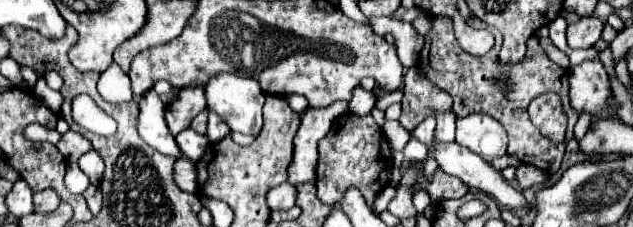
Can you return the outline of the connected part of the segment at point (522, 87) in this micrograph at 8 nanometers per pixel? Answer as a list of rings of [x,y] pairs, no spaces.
[[[434,16],[432,28],[426,34],[424,48],[418,58],[418,68],[424,72],[424,76],[430,82],[434,82],[436,86],[442,86],[452,96],[452,100],[454,100],[452,110],[454,110],[454,114],[458,114],[458,118],[474,114],[474,112],[484,112],[484,114],[490,114],[492,118],[498,118],[498,122],[502,122],[502,126],[506,128],[506,132],[510,136],[510,156],[516,156],[524,164],[534,164],[540,170],[554,174],[562,162],[566,142],[556,144],[556,142],[548,140],[546,136],[542,136],[538,132],[538,128],[532,126],[526,108],[528,108],[530,100],[540,94],[546,94],[546,92],[560,94],[564,112],[568,116],[568,134],[572,134],[578,116],[570,108],[570,100],[568,100],[568,70],[554,64],[542,52],[540,42],[535,35],[530,36],[527,41],[527,54],[522,64],[500,66],[500,64],[496,64],[496,56],[500,50],[500,34],[496,28],[488,28],[488,30],[496,36],[496,44],[494,44],[492,52],[488,56],[486,54],[472,56],[472,54],[466,54],[458,46],[458,42],[454,38],[452,20],[448,16]]]

